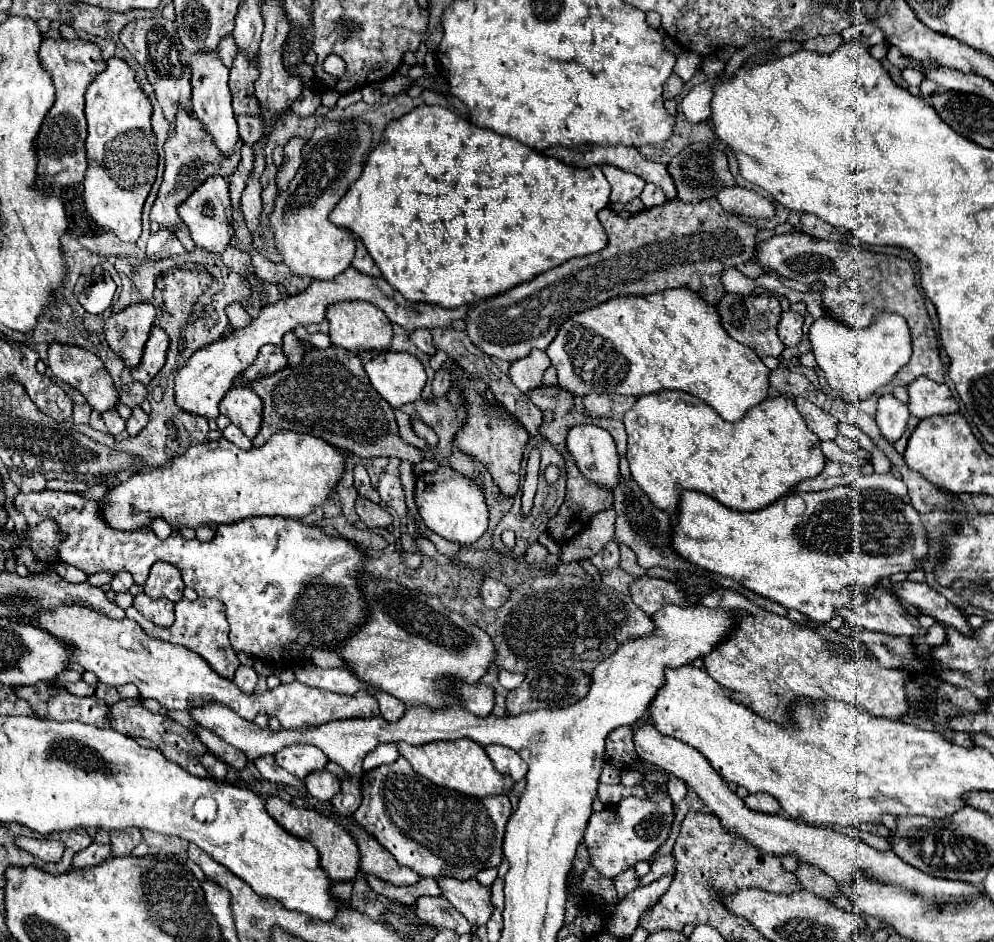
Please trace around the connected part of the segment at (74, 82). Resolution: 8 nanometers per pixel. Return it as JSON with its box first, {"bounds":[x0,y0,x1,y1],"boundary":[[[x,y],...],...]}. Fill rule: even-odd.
{"bounds":[38,39,106,185],"boundary":[[[46,39],[40,45],[38,59],[42,67],[50,73],[56,87],[56,101],[44,127],[38,135],[38,175],[56,185],[72,185],[84,179],[86,171],[86,119],[84,119],[84,93],[86,87],[96,79],[98,73],[106,69],[102,51],[94,41],[86,39]]]}

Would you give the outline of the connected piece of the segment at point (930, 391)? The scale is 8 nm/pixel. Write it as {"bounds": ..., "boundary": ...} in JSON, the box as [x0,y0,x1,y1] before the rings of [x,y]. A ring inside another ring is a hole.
{"bounds":[908,377,958,419],"boundary":[[[918,377],[908,385],[910,401],[908,409],[914,417],[926,419],[932,415],[950,415],[958,411],[958,403],[954,401],[950,389],[942,383],[932,381],[930,377]]]}

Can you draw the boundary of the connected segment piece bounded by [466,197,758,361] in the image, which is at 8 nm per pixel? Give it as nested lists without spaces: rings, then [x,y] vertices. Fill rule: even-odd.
[[[714,197],[700,201],[700,203],[684,203],[680,199],[666,201],[664,205],[634,213],[628,219],[622,219],[612,209],[604,207],[598,213],[598,219],[608,235],[608,245],[602,251],[570,259],[546,273],[536,275],[532,281],[516,285],[510,291],[490,297],[486,301],[480,301],[476,307],[472,307],[466,319],[468,337],[472,339],[472,343],[478,345],[490,357],[498,357],[502,361],[516,361],[528,355],[532,349],[544,351],[556,337],[558,327],[568,317],[584,309],[596,307],[604,303],[606,299],[612,299],[618,295],[632,295],[632,293],[648,295],[656,291],[686,287],[698,293],[706,303],[718,305],[726,293],[722,285],[722,271],[750,261],[756,249],[758,227],[724,211]]]

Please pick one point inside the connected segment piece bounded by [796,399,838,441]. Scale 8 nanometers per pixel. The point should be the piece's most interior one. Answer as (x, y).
(825, 426)

